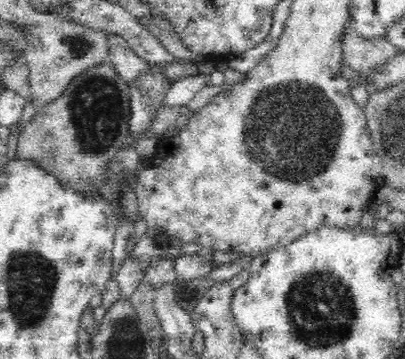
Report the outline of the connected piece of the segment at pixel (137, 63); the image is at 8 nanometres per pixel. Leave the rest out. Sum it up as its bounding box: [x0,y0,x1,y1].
[105,31,147,82]

